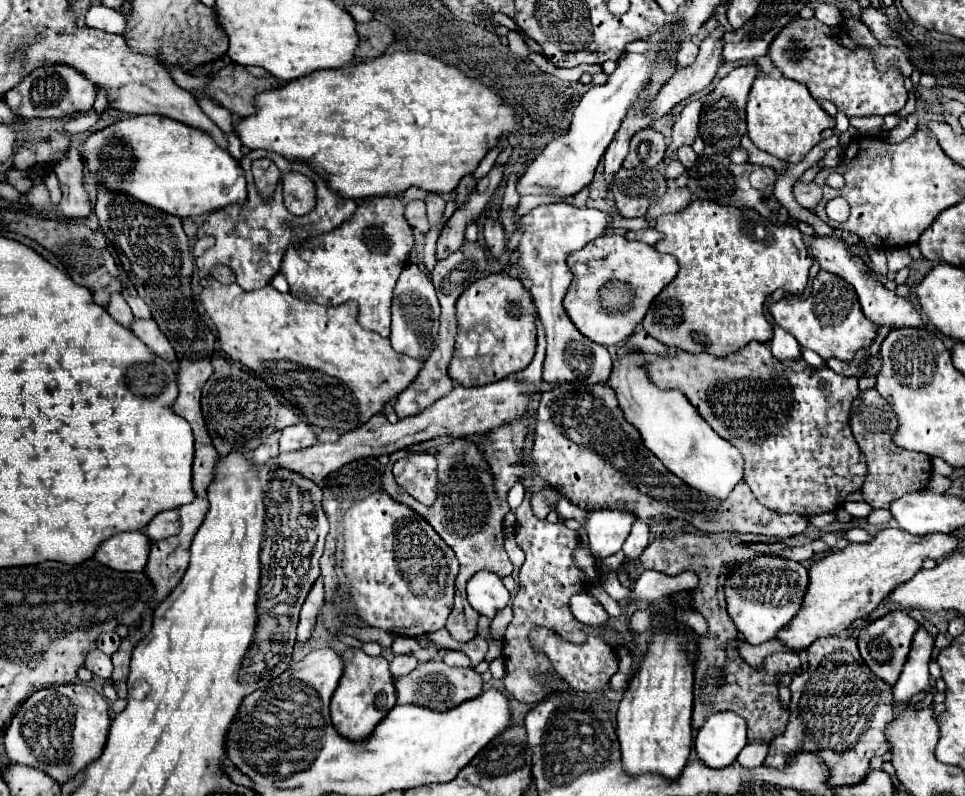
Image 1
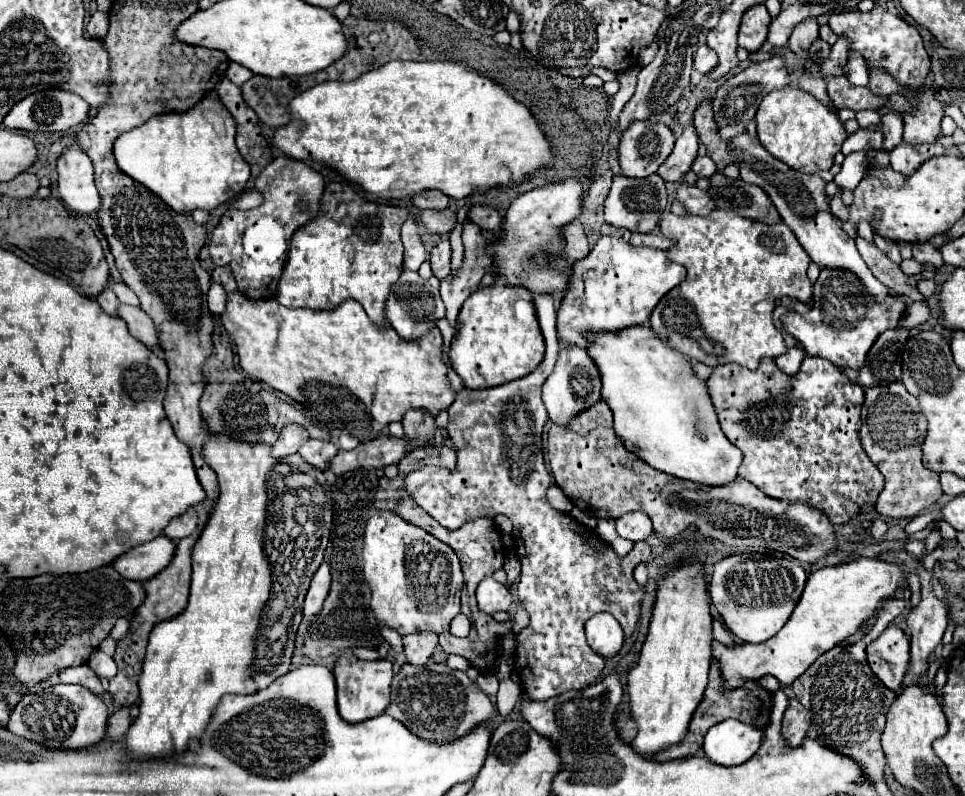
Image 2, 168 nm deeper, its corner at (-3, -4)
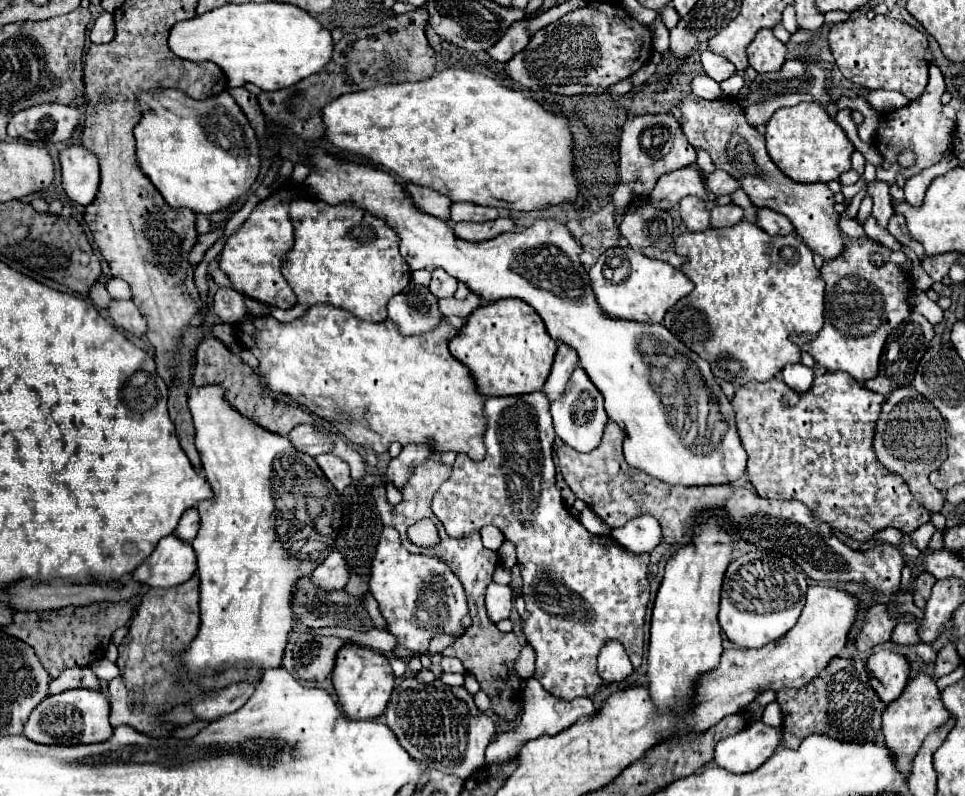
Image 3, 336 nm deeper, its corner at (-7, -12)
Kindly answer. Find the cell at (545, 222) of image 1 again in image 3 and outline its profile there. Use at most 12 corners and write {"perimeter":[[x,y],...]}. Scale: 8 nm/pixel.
{"perimeter":[[585,370],[551,404],[557,436],[595,450],[609,416]]}

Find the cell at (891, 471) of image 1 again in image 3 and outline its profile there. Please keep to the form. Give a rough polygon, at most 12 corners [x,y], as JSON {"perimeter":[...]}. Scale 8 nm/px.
{"perimeter":[[915,388],[889,394],[875,452],[917,502],[941,512],[929,474],[947,458],[945,422]]}

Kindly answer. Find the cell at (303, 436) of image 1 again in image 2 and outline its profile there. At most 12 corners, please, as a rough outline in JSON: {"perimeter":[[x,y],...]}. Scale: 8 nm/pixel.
{"perimeter":[[309,438],[299,456],[325,468],[339,452],[333,442]]}

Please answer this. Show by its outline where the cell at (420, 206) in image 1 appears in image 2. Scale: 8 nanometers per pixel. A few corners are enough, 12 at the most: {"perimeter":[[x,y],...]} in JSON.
{"perimeter":[[449,208],[423,210],[421,224],[429,234],[447,234],[455,226]]}

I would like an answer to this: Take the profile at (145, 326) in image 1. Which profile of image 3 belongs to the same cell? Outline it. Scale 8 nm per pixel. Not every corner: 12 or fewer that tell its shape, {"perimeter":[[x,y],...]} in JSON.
{"perimeter":[[113,300],[107,312],[115,326],[135,336],[147,322],[131,300]]}

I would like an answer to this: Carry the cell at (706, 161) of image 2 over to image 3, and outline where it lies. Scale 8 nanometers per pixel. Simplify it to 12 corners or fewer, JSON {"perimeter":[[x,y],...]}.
{"perimeter":[[727,172],[707,176],[707,188],[715,196],[733,194],[739,182]]}

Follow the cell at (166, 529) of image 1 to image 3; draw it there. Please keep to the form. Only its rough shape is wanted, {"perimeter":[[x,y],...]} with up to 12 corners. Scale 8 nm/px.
{"perimeter":[[189,508],[179,520],[175,536],[193,542],[199,532],[199,512]]}

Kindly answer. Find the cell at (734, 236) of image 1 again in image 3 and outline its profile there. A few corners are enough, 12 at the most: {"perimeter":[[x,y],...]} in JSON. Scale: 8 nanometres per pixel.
{"perimeter":[[683,232],[663,324],[731,384],[801,362],[825,280],[795,234]]}

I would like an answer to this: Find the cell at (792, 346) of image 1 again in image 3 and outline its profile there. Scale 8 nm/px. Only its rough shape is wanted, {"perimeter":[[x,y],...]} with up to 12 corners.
{"perimeter":[[787,364],[783,382],[795,392],[807,392],[813,370],[803,364]]}

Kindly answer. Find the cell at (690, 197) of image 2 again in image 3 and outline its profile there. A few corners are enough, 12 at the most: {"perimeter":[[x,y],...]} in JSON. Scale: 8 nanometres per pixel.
{"perimeter":[[715,206],[711,226],[735,226],[743,220],[743,208]]}

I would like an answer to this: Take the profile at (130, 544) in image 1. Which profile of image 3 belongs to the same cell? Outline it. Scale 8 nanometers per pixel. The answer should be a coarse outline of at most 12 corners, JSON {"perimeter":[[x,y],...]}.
{"perimeter":[[171,534],[131,576],[153,588],[187,582],[193,546]]}

